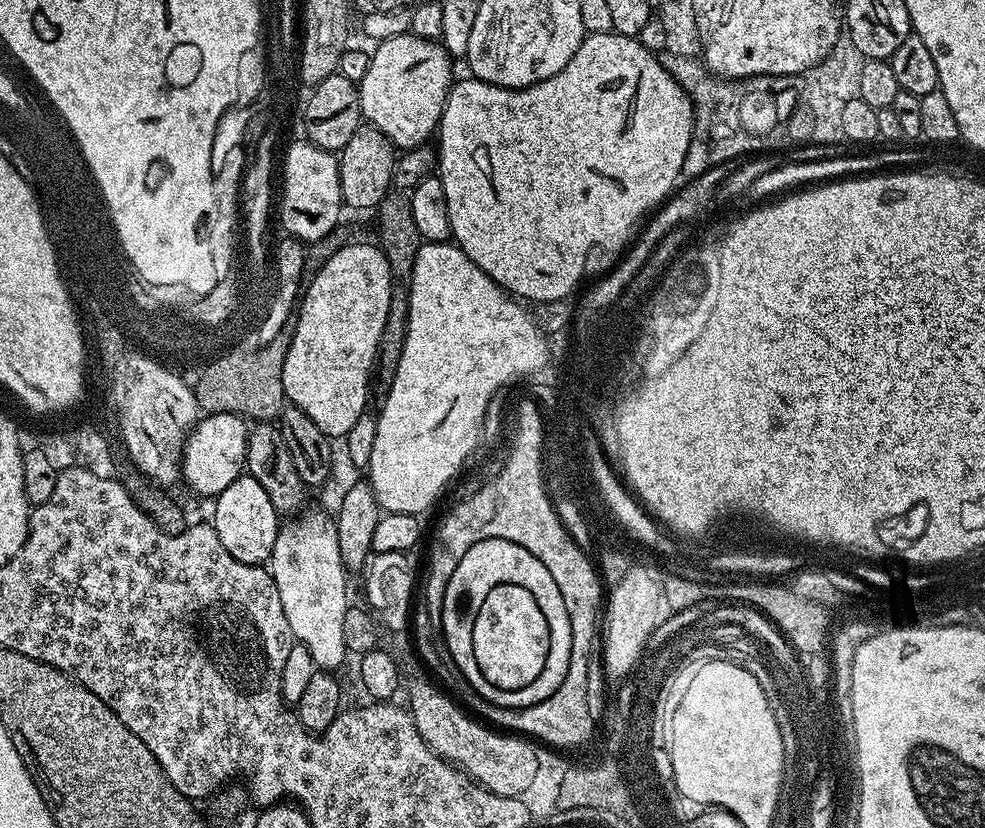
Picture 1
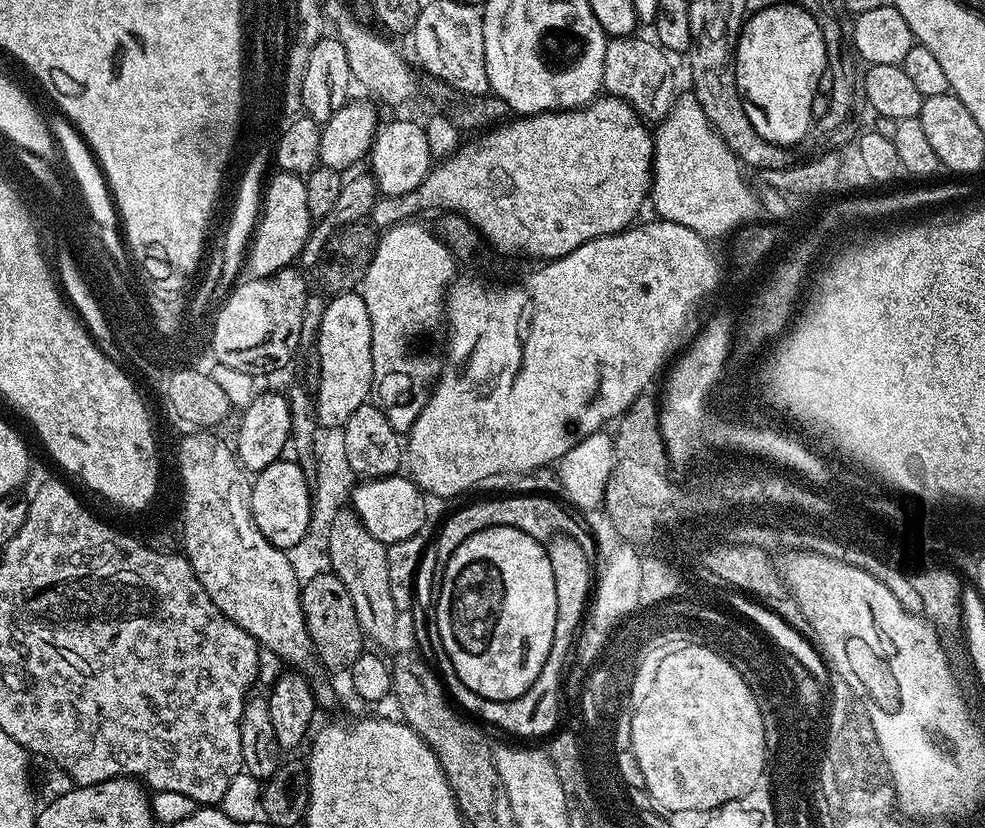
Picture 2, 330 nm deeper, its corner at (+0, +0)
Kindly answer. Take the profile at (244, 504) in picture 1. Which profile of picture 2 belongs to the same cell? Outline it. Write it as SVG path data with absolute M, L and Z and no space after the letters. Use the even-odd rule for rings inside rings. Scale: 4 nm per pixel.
M281 458L255 473L252 480L252 517L262 534L276 548L289 550L308 532L313 512L310 480L295 459Z

